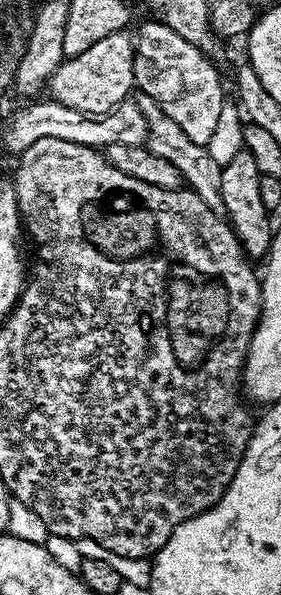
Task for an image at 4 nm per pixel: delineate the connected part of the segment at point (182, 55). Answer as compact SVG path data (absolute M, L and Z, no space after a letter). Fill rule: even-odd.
M152 22L156 23L142 24L140 32L134 35L136 87L143 94L154 97L162 113L166 113L166 117L170 117L170 121L174 121L178 129L190 137L190 141L207 147L214 128L218 126L222 105L226 102L220 75L212 64L213 60L190 45L190 41L178 37L178 33L164 22Z

